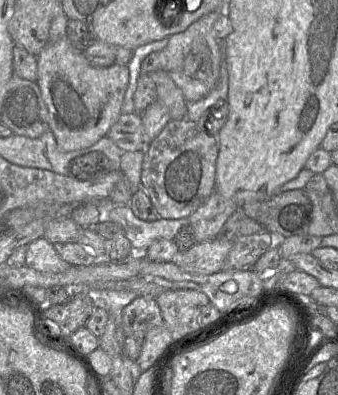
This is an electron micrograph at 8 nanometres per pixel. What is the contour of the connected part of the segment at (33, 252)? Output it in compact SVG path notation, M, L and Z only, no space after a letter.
M45 237L28 244L25 266L48 273L61 273L72 267L58 255L53 243Z

